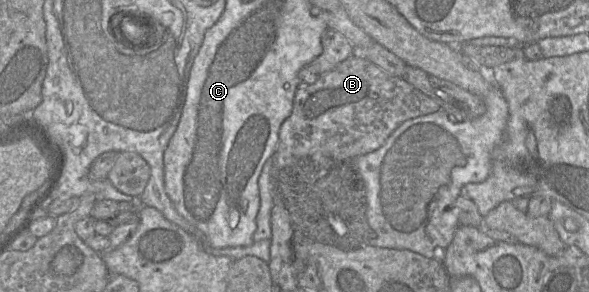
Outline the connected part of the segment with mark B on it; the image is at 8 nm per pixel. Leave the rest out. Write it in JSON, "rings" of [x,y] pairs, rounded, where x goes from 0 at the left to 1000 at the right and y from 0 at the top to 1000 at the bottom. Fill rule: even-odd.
{"rings":[[[601,185],[528,288],[506,295],[492,397],[477,425],[465,521],[470,589],[525,531],[603,545],[645,507],[684,418],[747,377],[733,336],[683,264],[666,260],[613,185]]]}

